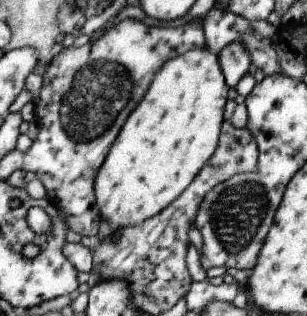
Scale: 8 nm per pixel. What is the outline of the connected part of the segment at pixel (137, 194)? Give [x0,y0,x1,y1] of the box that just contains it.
[93,49,228,231]

